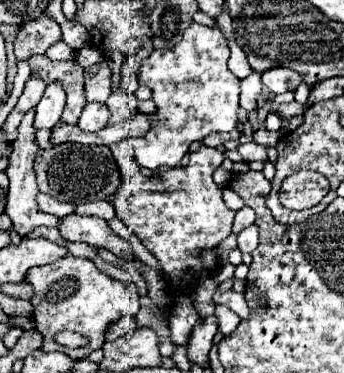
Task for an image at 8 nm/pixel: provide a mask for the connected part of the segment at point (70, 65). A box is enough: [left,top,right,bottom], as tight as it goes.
[30,56,86,124]

